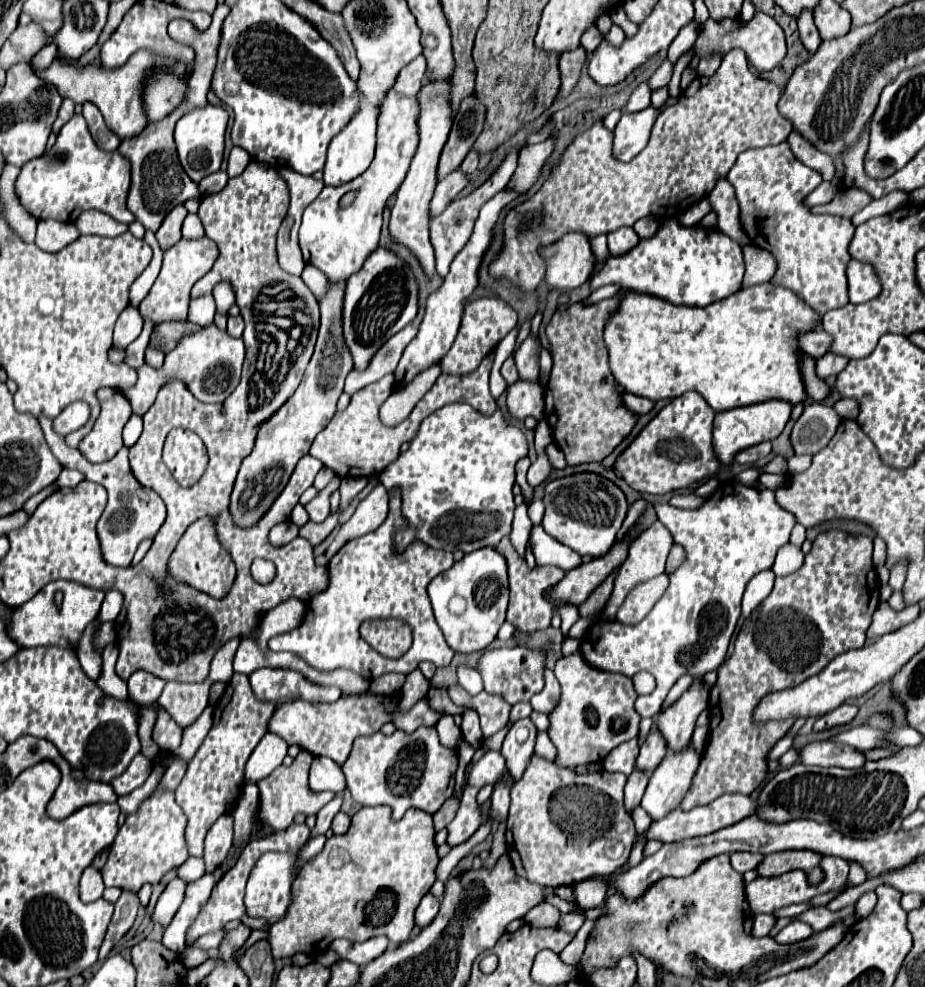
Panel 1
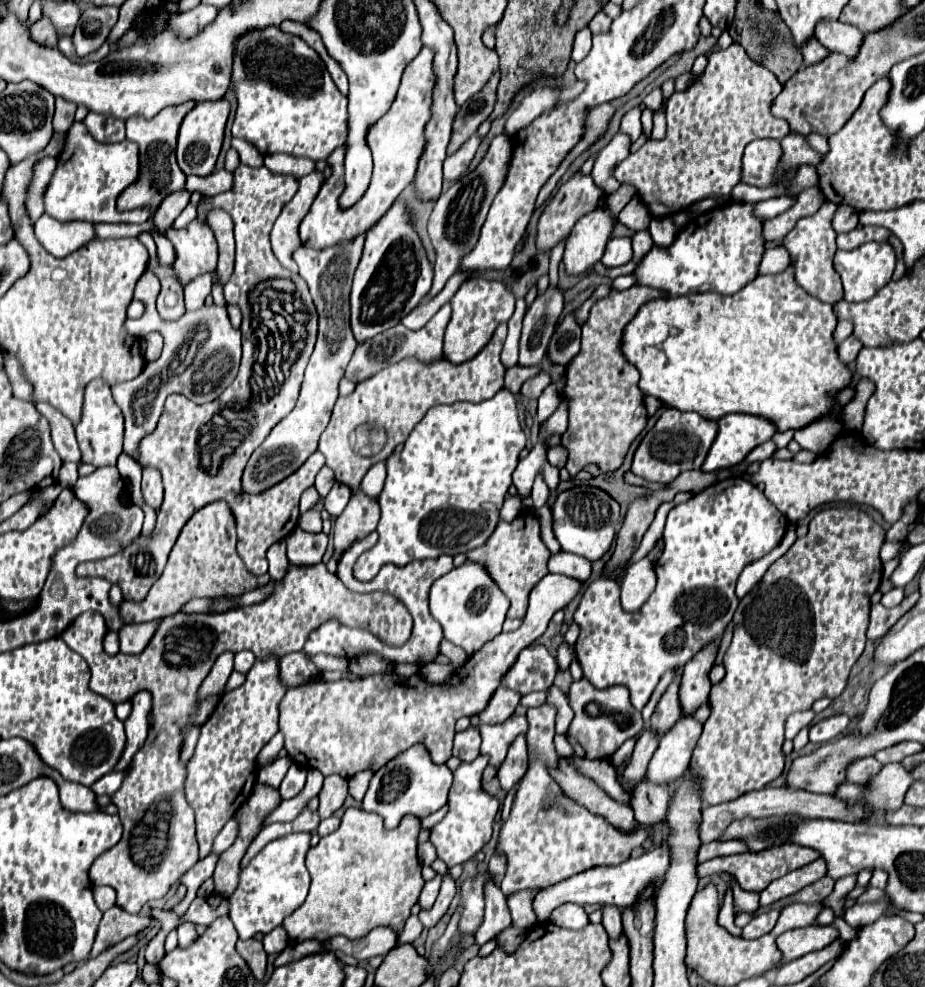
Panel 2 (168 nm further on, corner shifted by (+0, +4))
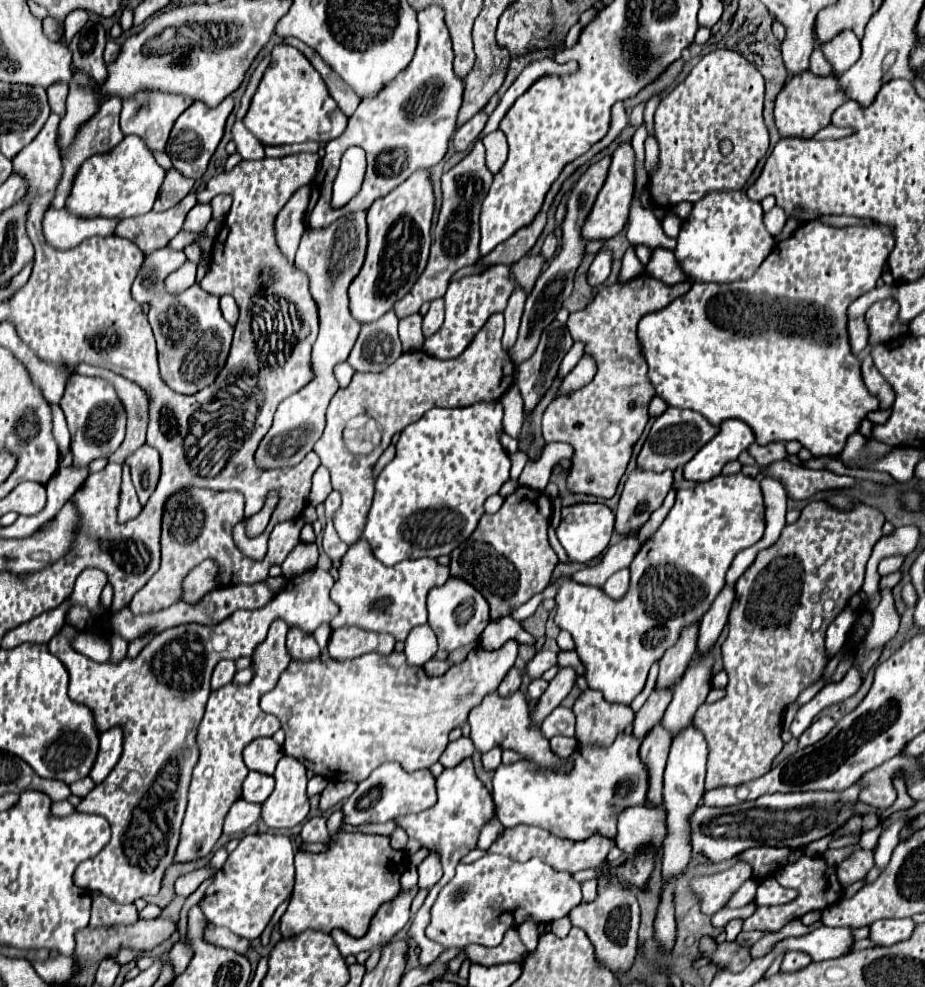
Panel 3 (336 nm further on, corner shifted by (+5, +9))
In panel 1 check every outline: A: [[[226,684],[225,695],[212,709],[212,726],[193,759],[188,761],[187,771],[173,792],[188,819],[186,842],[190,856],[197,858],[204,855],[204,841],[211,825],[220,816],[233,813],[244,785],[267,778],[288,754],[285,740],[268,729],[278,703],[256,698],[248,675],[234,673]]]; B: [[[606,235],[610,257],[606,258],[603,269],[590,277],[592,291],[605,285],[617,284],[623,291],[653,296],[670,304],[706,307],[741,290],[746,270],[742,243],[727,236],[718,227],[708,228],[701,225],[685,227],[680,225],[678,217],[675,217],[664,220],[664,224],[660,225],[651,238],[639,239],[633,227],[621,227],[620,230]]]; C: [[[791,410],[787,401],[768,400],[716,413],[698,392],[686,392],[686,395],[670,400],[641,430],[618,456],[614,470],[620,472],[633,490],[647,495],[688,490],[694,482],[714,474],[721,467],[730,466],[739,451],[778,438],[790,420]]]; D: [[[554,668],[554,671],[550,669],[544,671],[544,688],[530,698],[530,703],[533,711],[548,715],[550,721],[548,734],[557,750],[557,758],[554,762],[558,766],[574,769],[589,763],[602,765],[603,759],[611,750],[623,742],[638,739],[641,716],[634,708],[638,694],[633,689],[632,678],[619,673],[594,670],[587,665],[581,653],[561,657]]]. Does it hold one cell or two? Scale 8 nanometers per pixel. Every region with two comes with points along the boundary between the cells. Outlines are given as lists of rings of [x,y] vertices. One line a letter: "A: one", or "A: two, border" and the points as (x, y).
A: two, border (269, 732), (256, 744), (245, 763), (243, 780), (245, 783)
B: two, border (640, 239), (625, 254), (610, 257)
C: two, border (716, 413), (712, 422), (711, 444), (714, 455), (722, 466)
D: two, border (554, 671), (554, 676), (560, 687), (560, 697), (549, 715)

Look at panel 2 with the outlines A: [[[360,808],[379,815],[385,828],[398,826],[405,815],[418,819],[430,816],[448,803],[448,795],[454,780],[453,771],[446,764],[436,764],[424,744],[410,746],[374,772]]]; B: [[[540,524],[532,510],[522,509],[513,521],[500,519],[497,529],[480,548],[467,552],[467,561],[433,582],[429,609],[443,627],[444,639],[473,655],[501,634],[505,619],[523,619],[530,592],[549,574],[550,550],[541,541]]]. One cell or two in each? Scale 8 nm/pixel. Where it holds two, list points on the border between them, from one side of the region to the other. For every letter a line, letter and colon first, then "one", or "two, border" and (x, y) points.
A: one
B: two, border (467, 559), (480, 562), (509, 600), (506, 617)

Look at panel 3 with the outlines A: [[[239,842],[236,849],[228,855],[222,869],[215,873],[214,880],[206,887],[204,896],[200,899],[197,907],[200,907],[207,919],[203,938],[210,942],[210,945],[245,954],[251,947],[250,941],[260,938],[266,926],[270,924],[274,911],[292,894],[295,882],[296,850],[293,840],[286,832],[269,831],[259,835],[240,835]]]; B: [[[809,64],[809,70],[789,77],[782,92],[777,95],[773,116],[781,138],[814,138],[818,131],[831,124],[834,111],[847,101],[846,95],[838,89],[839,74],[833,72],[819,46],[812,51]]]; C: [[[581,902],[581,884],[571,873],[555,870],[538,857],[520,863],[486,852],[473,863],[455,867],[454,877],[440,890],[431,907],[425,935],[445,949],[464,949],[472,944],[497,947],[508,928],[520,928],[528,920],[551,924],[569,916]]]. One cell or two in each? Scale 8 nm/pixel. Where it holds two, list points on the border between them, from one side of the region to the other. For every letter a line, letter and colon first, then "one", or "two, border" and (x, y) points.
A: two, border (207, 922), (225, 926), (231, 932), (242, 936), (249, 942)
B: two, border (808, 70), (821, 76), (826, 76), (833, 72)
C: one

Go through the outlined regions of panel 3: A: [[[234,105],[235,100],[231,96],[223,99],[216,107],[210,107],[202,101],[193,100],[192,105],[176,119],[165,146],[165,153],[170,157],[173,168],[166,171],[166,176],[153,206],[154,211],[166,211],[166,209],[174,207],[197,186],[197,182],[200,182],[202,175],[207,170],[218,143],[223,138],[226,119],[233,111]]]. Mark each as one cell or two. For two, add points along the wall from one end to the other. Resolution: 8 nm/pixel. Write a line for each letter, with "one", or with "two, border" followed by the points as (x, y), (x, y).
A: two, border (172, 168), (185, 176), (197, 181)

